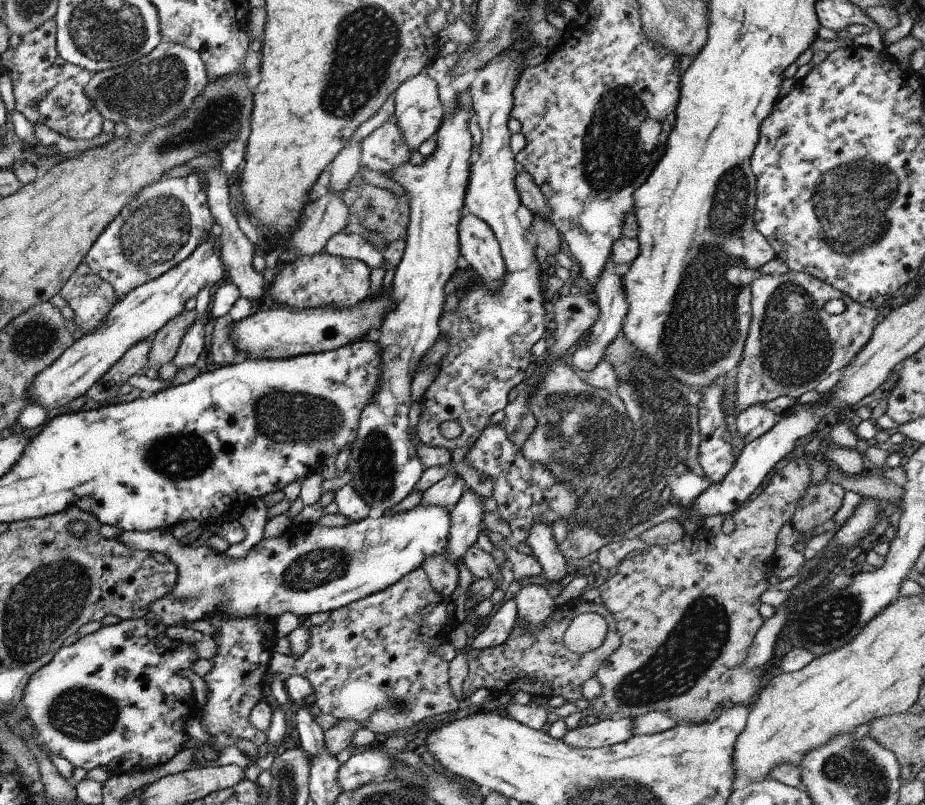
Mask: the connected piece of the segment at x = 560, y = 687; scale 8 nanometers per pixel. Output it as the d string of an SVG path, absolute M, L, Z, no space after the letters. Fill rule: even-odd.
M578 597L567 604L556 607L555 612L543 622L539 632L527 632L527 626L516 618L513 630L509 632L507 640L495 648L469 649L465 652L467 661L467 675L461 685L464 695L475 692L478 688L485 688L495 697L500 694L527 692L529 696L561 696L564 702L575 702L582 697L581 685L595 673L604 660L619 648L621 638L615 628L615 620L603 603L581 602ZM583 613L597 613L608 620L607 632L601 646L585 654L572 653L562 641L567 626L575 616Z

